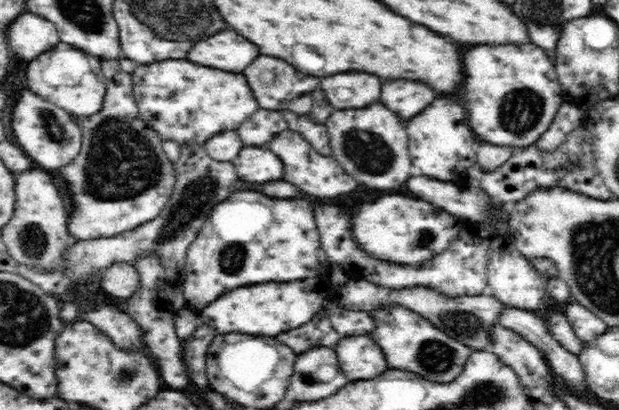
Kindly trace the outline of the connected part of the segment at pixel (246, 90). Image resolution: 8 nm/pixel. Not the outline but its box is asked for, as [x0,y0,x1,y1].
[133,61,259,145]

